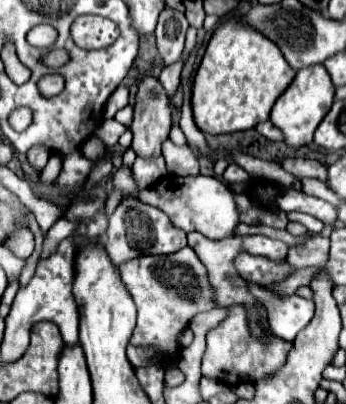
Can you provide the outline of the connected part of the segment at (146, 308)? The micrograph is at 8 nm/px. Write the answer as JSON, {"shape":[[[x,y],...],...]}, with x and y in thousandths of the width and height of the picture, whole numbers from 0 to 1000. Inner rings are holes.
{"shape":[[[529,611],[500,631],[396,636],[344,666],[350,696],[396,755],[396,809],[379,834],[390,859],[448,859],[477,889],[512,889],[523,854],[517,829],[546,809],[546,795],[587,770],[621,760],[621,715],[604,700],[592,656],[558,616]]]}

